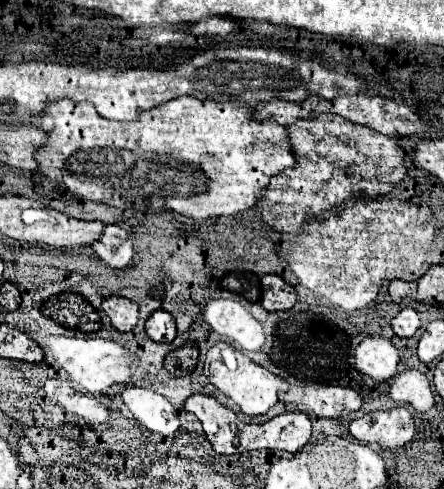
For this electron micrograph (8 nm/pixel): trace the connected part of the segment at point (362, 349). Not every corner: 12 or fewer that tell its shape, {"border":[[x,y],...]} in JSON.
{"border":[[382,336],[356,346],[356,368],[374,378],[396,374],[398,350]]}

